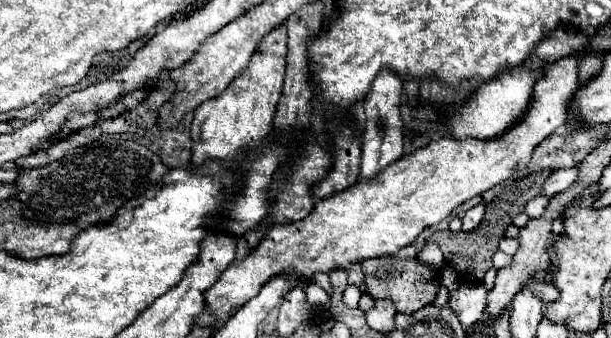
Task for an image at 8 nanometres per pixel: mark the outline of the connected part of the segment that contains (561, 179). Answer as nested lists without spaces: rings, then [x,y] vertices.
[[[575,166],[575,168],[565,168],[565,170],[555,170],[555,172],[547,178],[547,182],[545,182],[545,186],[543,186],[543,194],[555,196],[555,194],[563,192],[565,188],[569,188],[569,186],[577,180],[577,174],[579,174],[577,166]]]

